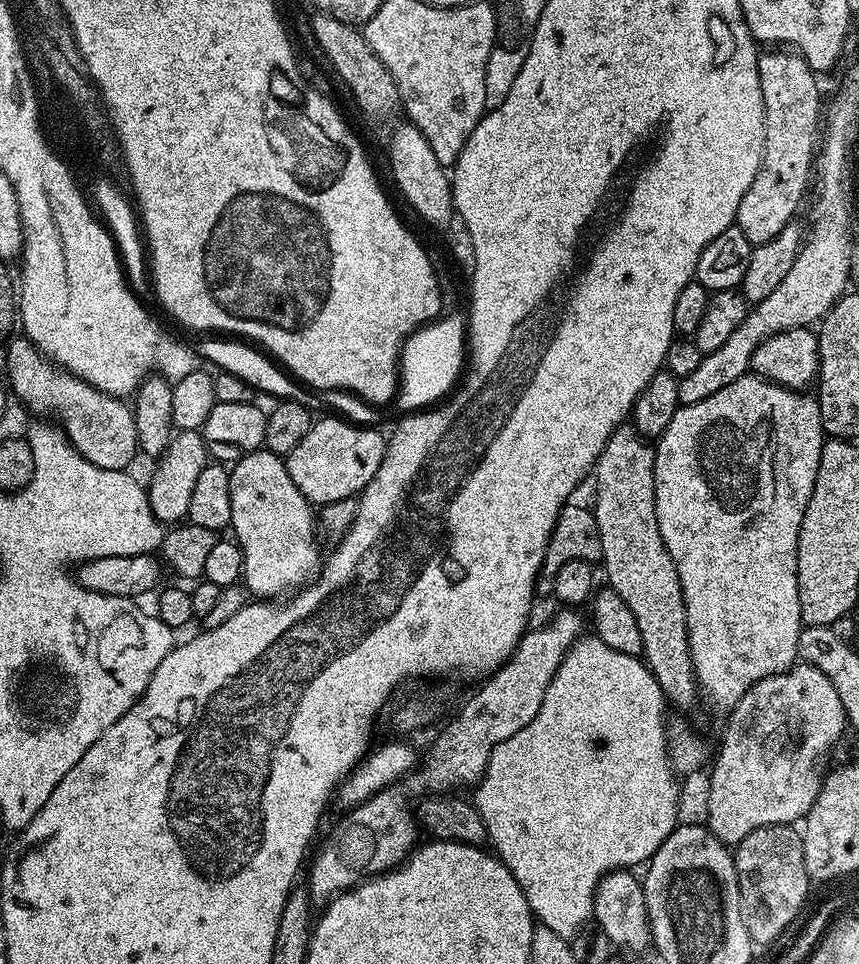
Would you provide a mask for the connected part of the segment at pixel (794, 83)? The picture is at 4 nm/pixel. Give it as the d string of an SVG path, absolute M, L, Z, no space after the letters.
M764 50L759 53L758 78L764 107L764 149L762 162L750 190L738 202L735 227L746 234L754 246L770 242L793 221L804 190L814 174L814 155L818 150L818 127L822 122L817 73L795 50Z

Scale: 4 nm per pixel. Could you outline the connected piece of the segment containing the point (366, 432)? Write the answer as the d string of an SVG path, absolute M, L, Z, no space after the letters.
M328 414L325 420L317 419L312 429L294 446L294 450L288 453L286 463L290 478L294 478L294 486L302 490L302 494L313 506L338 502L338 498L356 496L363 492L365 486L378 474L378 466L382 466L382 458L386 447L385 433L375 432L372 426L357 426L344 418L337 418Z

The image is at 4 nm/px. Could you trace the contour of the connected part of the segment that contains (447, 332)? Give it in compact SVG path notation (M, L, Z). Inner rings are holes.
M461 312L443 313L438 319L416 329L405 340L400 352L398 365L397 393L394 397L394 406L402 414L411 414L423 411L445 399L456 386L466 364L467 315Z

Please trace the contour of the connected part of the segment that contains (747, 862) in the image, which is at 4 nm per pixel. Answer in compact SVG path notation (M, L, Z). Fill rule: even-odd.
M791 824L762 826L735 845L734 859L738 874L742 922L757 945L779 941L787 927L797 923L796 915L808 896L810 881L804 866L804 841Z

